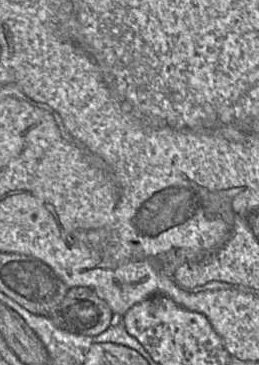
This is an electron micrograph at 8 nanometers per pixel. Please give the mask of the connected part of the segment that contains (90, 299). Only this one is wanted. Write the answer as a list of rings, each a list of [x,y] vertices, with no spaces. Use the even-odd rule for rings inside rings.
[[[88,287],[69,289],[48,317],[61,330],[92,337],[118,320],[108,304]]]

